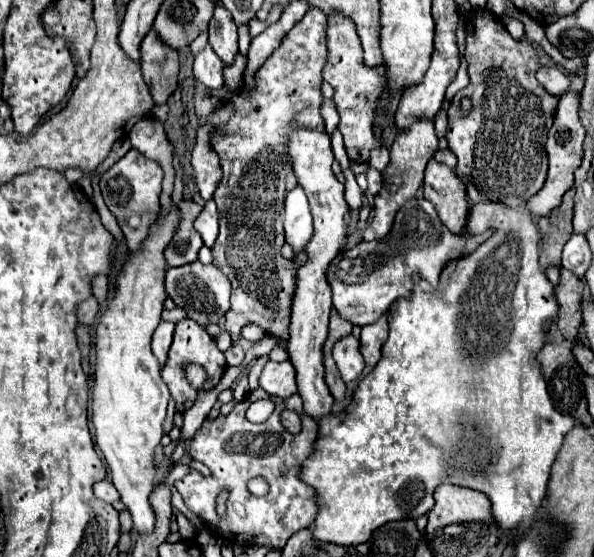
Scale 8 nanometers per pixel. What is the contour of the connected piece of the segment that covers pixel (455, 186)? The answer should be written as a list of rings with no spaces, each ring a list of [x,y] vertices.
[[[434,159],[428,161],[424,171],[424,199],[434,203],[440,221],[452,233],[464,233],[470,209],[466,185],[454,175],[452,169],[436,163]]]

